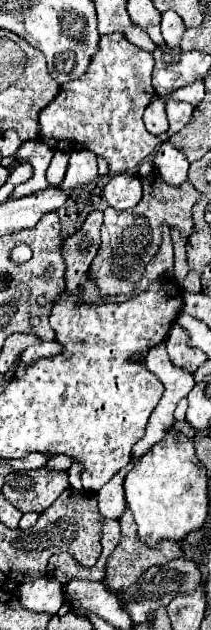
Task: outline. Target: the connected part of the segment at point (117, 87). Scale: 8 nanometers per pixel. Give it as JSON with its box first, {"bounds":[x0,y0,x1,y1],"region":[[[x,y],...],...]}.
{"bounds":[39,33,194,175],"region":[[[122,33],[102,35],[100,53],[92,59],[90,71],[86,71],[84,77],[62,85],[60,93],[42,109],[42,115],[39,116],[39,140],[54,151],[92,151],[108,161],[110,175],[136,169],[160,143],[184,129],[190,123],[190,115],[194,111],[190,103],[170,101],[166,109],[170,121],[168,133],[152,135],[142,121],[146,105],[156,97],[150,83],[152,69],[152,53],[138,49]]]}

